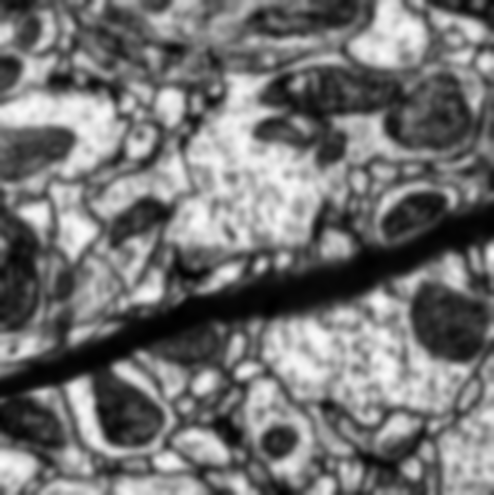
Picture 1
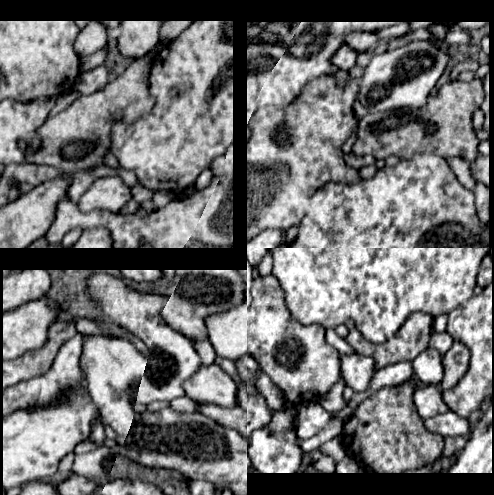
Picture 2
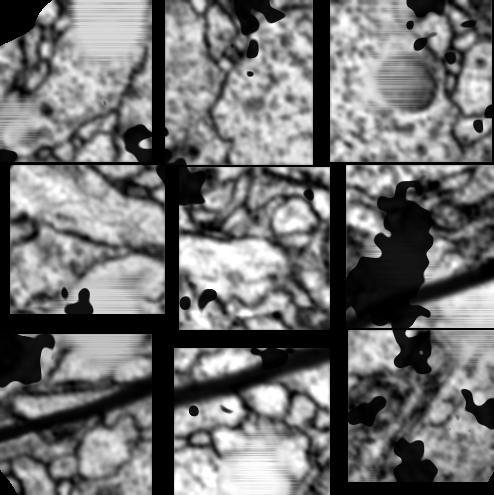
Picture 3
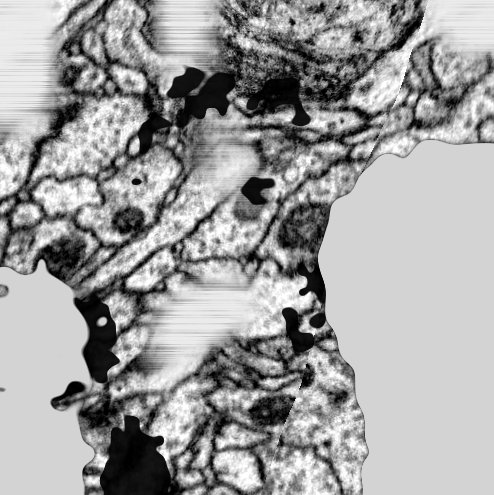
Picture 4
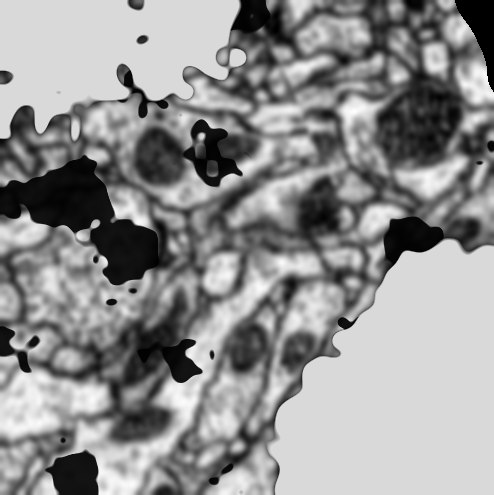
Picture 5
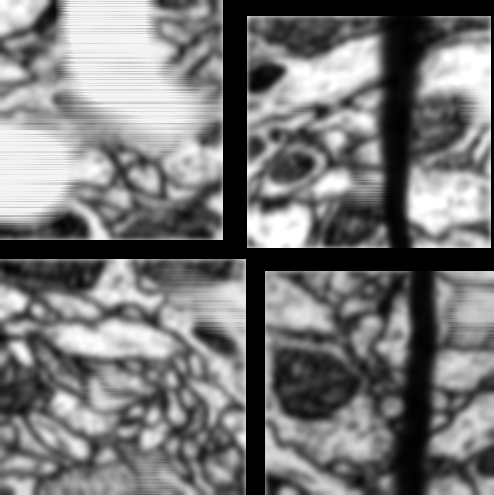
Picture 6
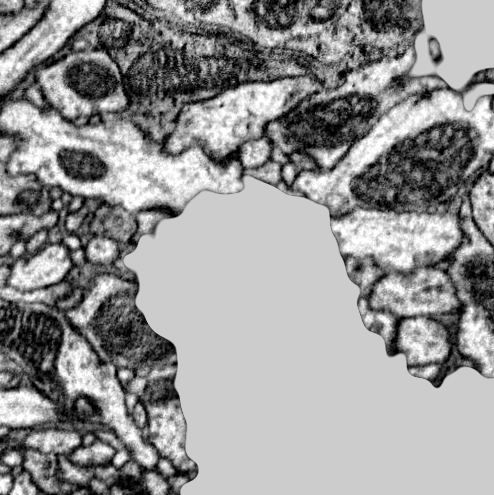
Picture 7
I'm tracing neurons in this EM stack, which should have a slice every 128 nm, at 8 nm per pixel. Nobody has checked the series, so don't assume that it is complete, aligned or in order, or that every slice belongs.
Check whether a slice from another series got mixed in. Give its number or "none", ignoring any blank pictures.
none

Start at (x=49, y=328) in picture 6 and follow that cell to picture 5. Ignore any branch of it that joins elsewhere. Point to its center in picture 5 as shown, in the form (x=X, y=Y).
(x=277, y=117)

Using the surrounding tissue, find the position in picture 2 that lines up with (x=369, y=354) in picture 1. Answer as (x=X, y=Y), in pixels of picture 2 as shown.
(x=381, y=262)

